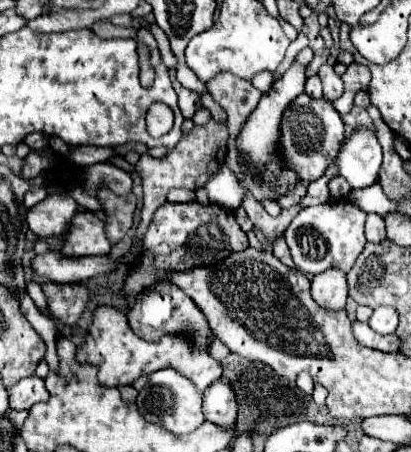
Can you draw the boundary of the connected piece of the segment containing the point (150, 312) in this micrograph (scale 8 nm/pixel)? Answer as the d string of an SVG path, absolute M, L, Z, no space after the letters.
M167 281L157 283L155 287L143 289L135 299L135 305L127 311L127 321L133 333L145 341L157 341L161 339L161 335L167 335L167 333L183 333L183 335L189 335L189 339L193 339L197 347L205 347L213 335L201 311L189 299L189 295L185 295L177 285L167 283Z

